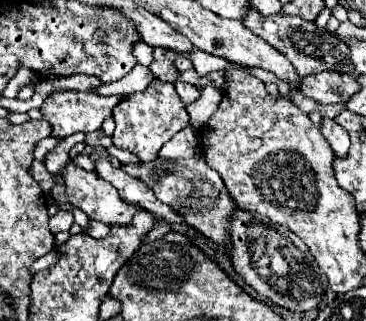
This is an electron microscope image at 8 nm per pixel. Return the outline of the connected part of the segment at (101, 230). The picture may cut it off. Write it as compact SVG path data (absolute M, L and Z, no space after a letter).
M94 220L90 221L89 228L86 231L86 234L96 239L104 238L105 236L107 236L108 233L109 233L108 225Z

